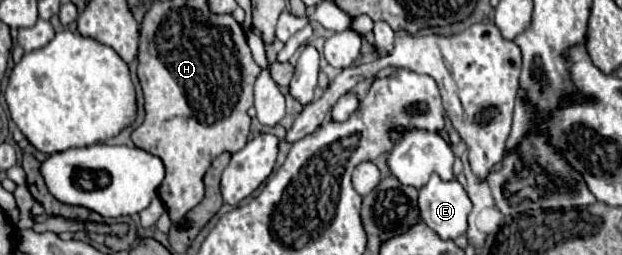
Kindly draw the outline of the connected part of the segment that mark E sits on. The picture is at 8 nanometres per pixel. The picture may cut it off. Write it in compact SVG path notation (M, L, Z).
M437 173L419 189L421 219L441 237L457 239L467 231L471 199L459 181L443 181Z

